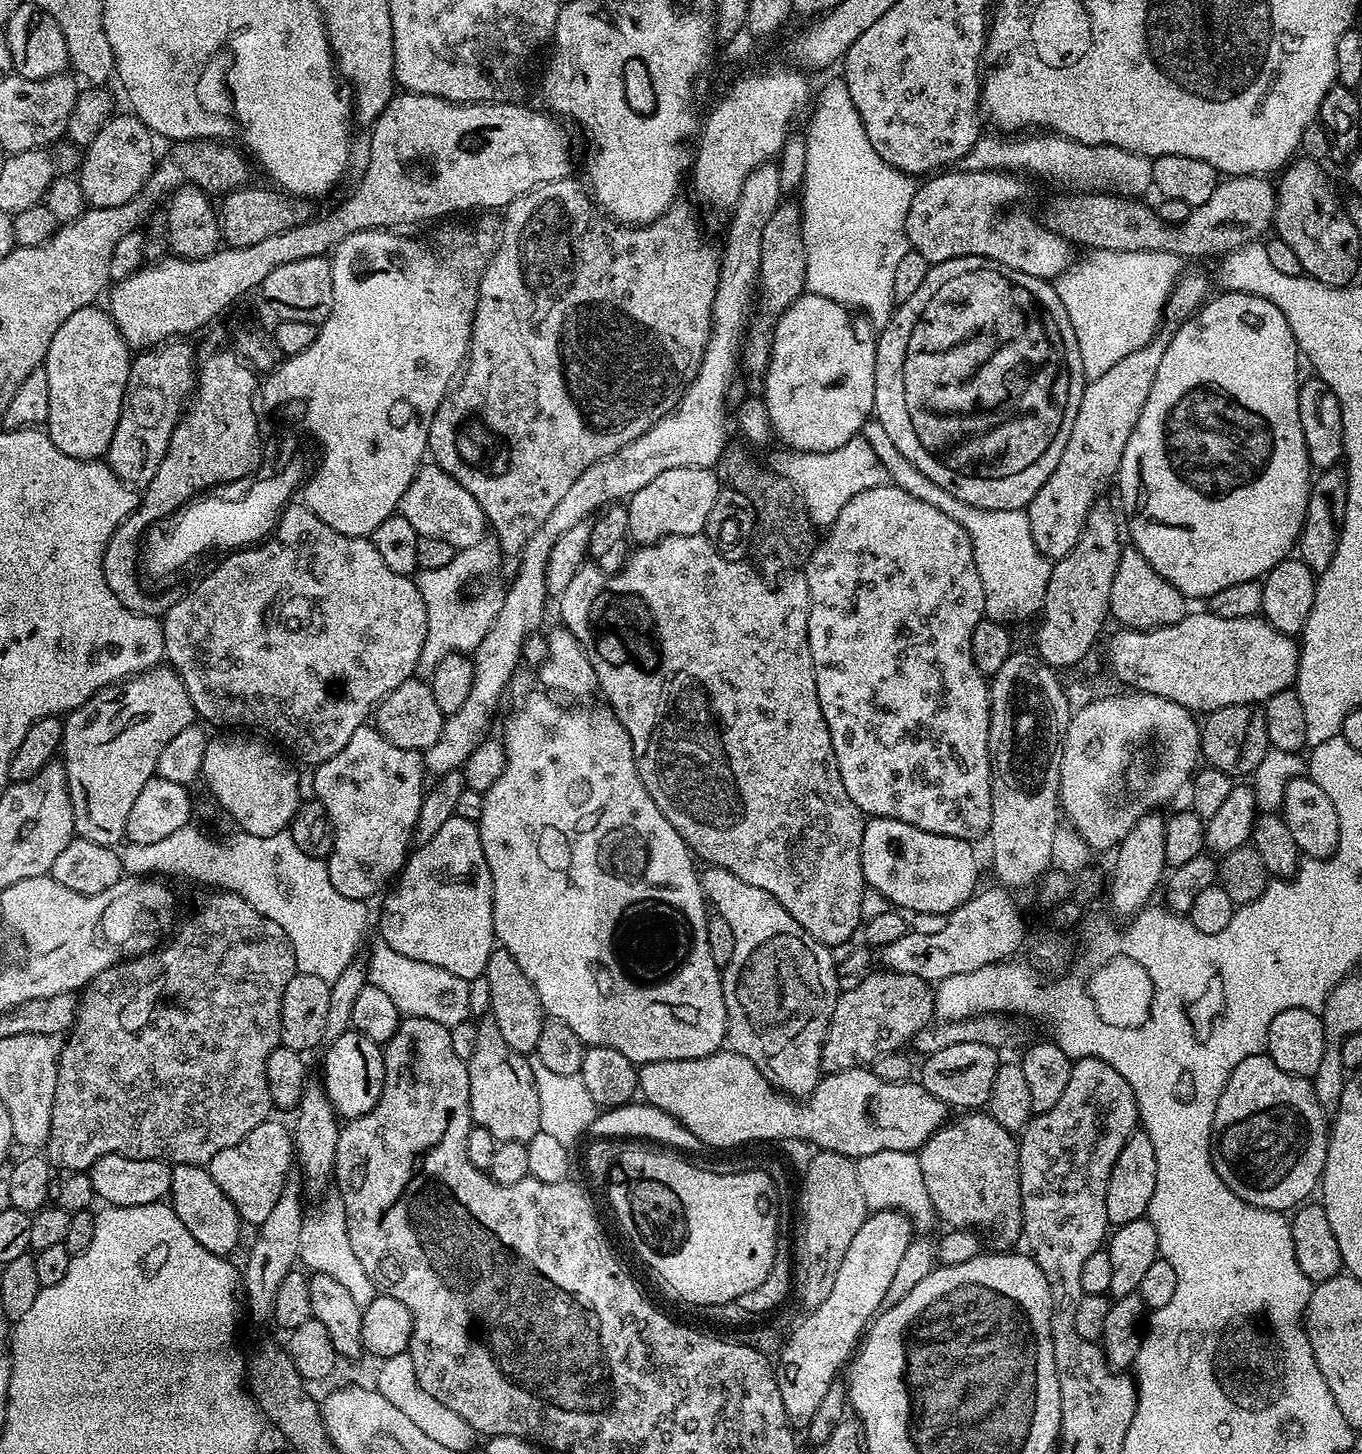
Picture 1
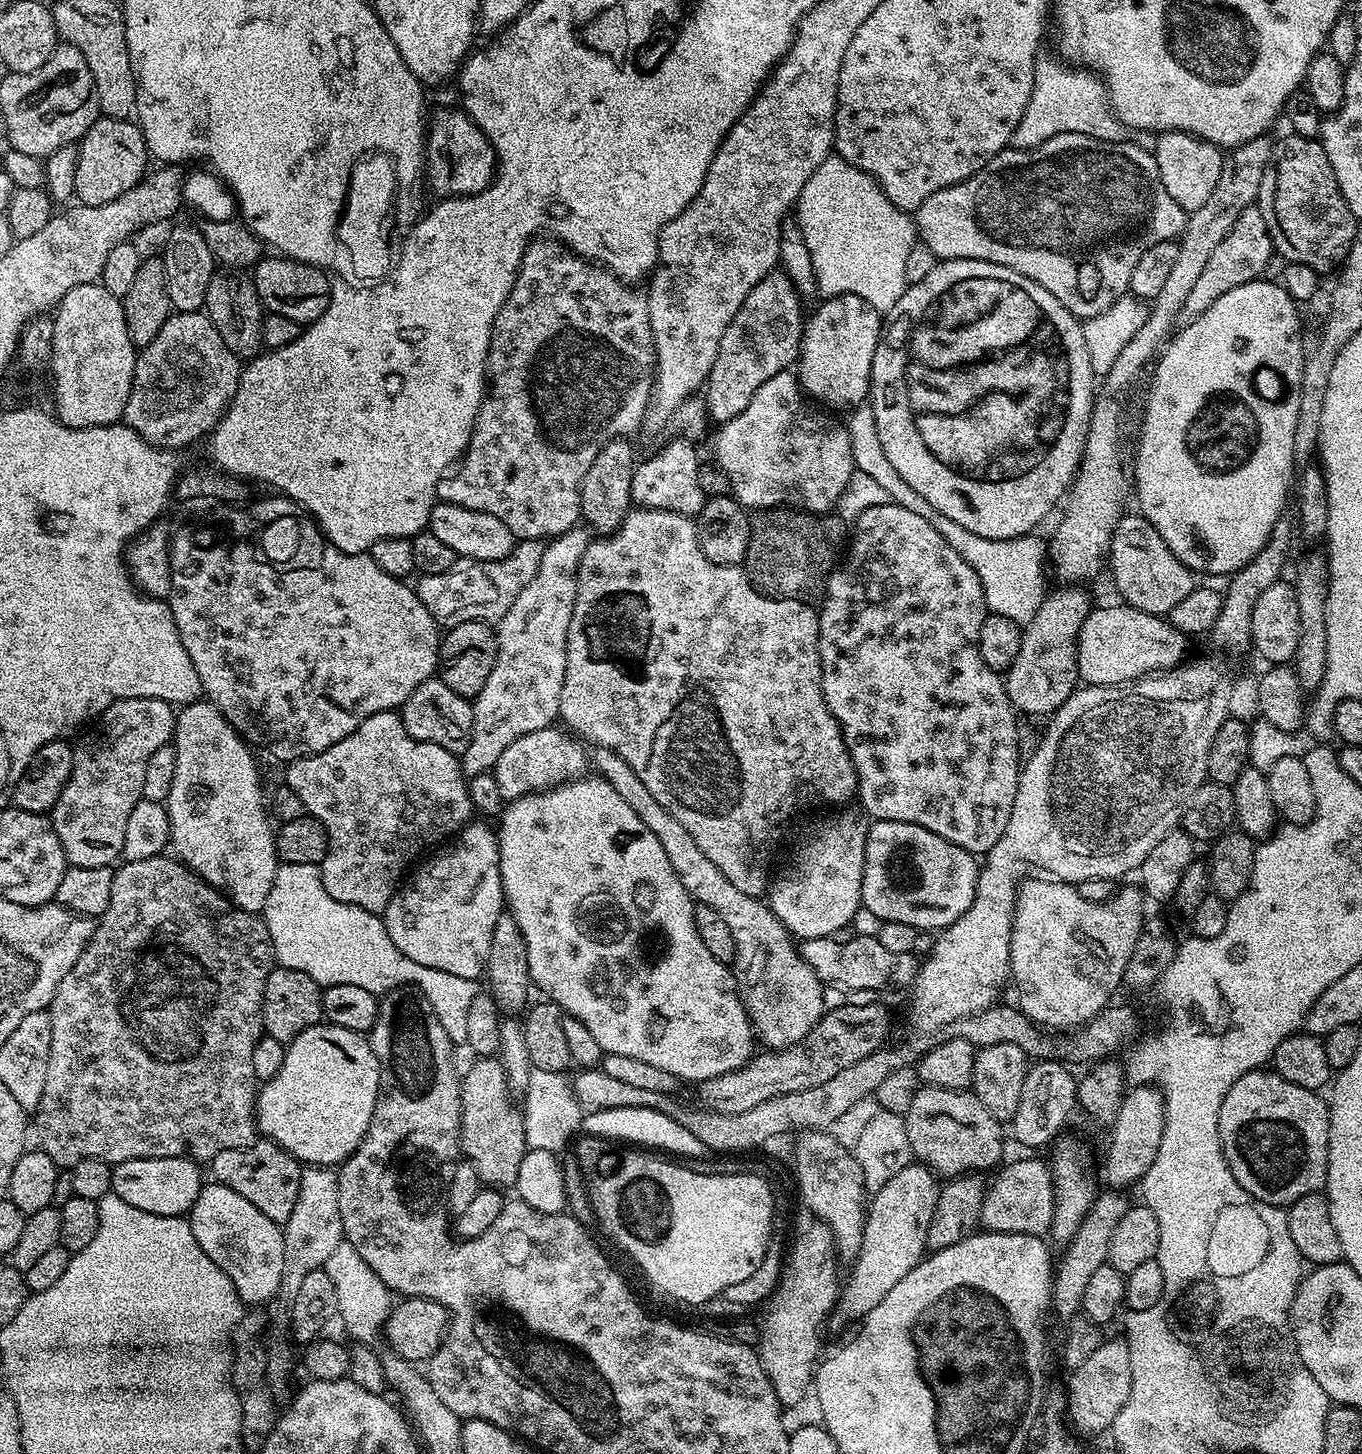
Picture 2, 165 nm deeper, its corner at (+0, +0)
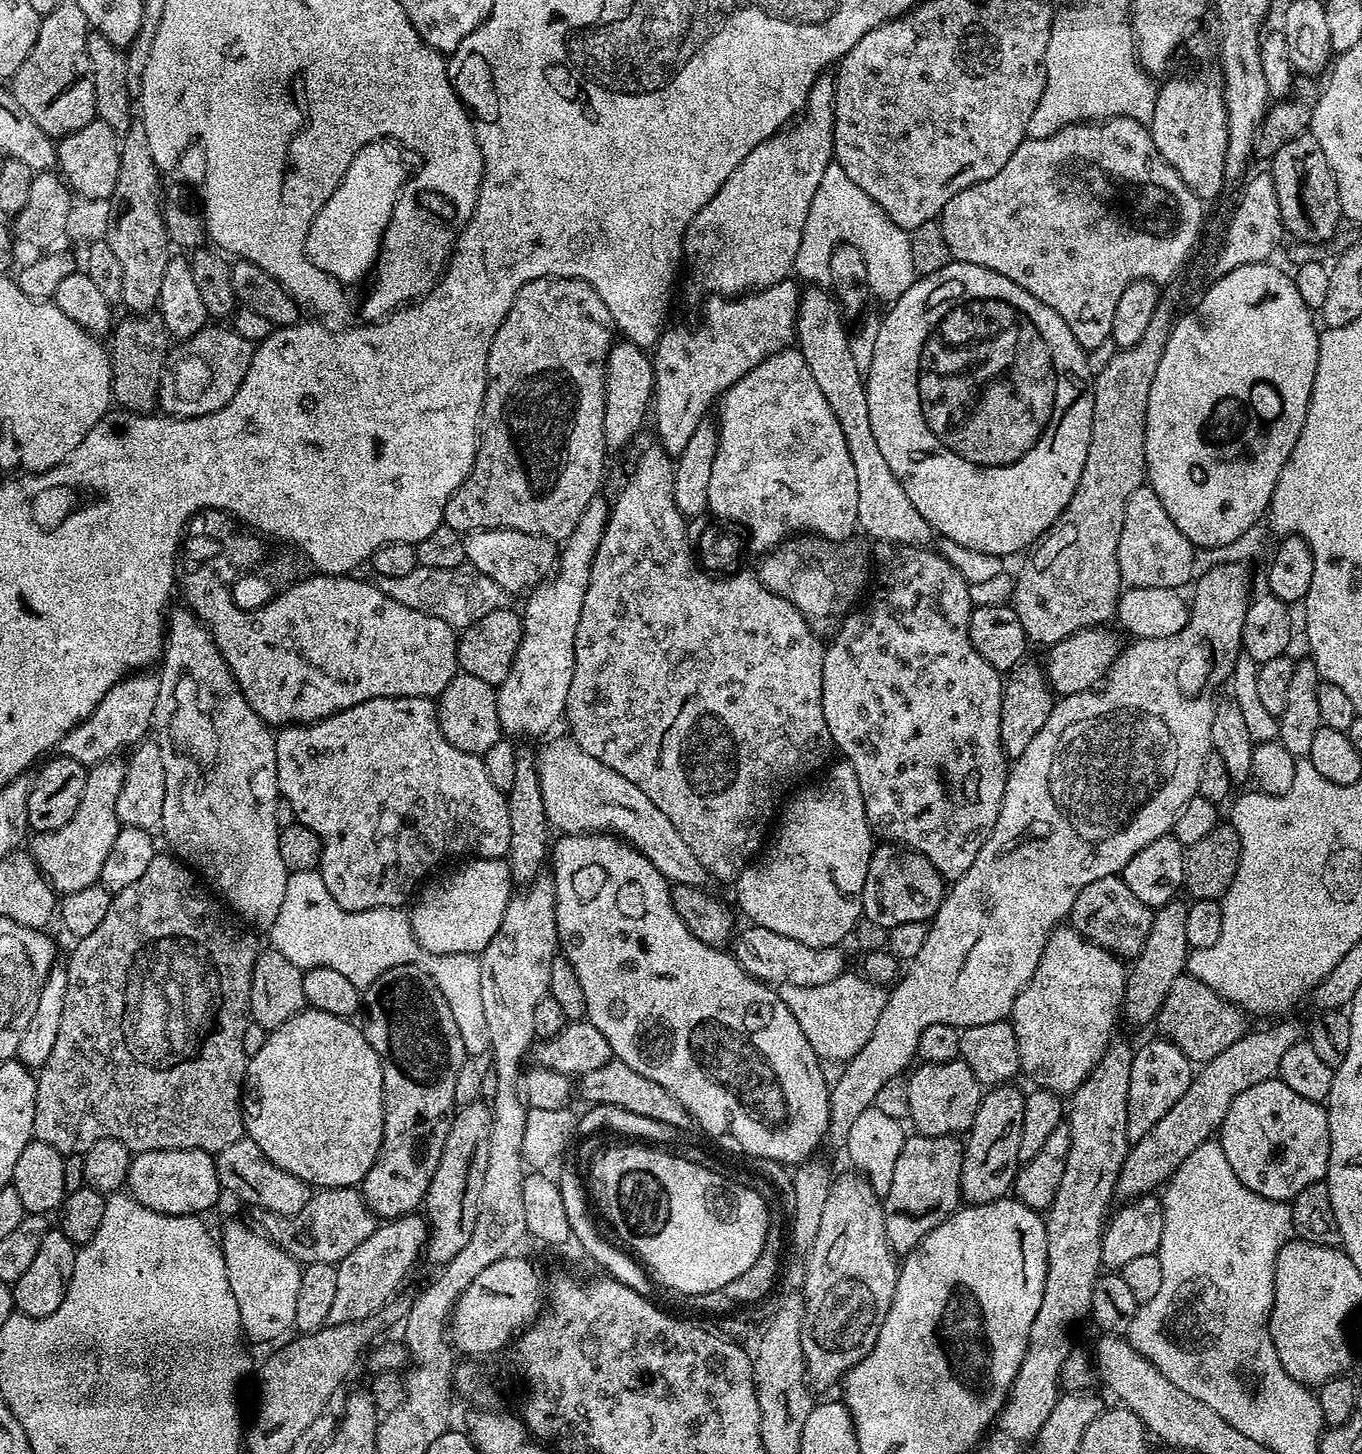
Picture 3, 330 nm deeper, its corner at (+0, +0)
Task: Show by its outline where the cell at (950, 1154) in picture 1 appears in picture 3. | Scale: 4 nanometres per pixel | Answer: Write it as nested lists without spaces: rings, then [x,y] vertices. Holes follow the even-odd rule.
[[[959,1058],[941,1064],[921,1063],[919,1067],[913,1067],[911,1069],[912,1076],[907,1077],[908,1089],[910,1090],[908,1120],[916,1127],[913,1129],[922,1136],[956,1136],[967,1133],[974,1122],[974,1114],[978,1114],[982,1095],[982,1086],[974,1078],[974,1070],[970,1070],[970,1066],[966,1066],[966,1062]]]

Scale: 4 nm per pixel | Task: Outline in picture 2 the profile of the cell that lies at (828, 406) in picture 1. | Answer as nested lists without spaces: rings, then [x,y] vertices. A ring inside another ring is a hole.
[[[854,294],[830,296],[819,301],[816,313],[807,317],[804,326],[804,340],[800,343],[800,359],[798,361],[798,379],[801,388],[813,401],[832,408],[851,409],[853,406],[865,403],[872,382],[872,363],[876,347],[880,341],[882,316],[862,298]]]

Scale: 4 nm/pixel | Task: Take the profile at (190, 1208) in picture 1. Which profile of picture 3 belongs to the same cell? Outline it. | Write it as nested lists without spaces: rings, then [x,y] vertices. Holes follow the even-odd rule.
[[[232,1220],[225,1226],[224,1237],[221,1235],[218,1243],[226,1258],[226,1278],[230,1278],[230,1291],[234,1294],[234,1302],[238,1302],[243,1335],[247,1339],[249,1336],[256,1344],[287,1337],[287,1332],[291,1333],[294,1328],[301,1265],[269,1240],[263,1231],[255,1232],[240,1220]]]

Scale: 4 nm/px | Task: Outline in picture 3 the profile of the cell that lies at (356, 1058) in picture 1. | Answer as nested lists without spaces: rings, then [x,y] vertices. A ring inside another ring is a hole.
[[[315,1010],[299,1012],[297,1016],[290,1018],[280,1028],[273,1028],[268,1032],[268,1037],[262,1046],[262,1050],[258,1050],[258,1054],[250,1057],[244,1073],[242,1111],[244,1113],[244,1130],[247,1139],[253,1140],[262,1150],[262,1154],[266,1154],[266,1158],[270,1158],[270,1162],[274,1162],[274,1166],[278,1166],[282,1170],[302,1178],[316,1190],[355,1188],[363,1185],[370,1166],[374,1166],[374,1162],[378,1158],[380,1147],[382,1146],[382,1138],[384,1137],[382,1062],[378,1058],[374,1046],[370,1046],[370,1042],[365,1038],[363,1031],[357,1025],[355,1028],[352,1023],[351,1019],[335,1016],[334,1014],[326,1014],[325,1012]]]

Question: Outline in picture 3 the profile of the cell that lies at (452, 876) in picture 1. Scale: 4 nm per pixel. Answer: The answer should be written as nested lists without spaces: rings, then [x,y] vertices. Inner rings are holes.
[[[468,858],[457,864],[460,865],[453,872],[448,872],[437,880],[429,879],[419,889],[411,905],[414,938],[418,938],[426,952],[434,954],[483,952],[490,938],[498,934],[498,926],[502,926],[502,914],[506,914],[508,899],[514,894],[512,871],[508,869],[507,859]]]

